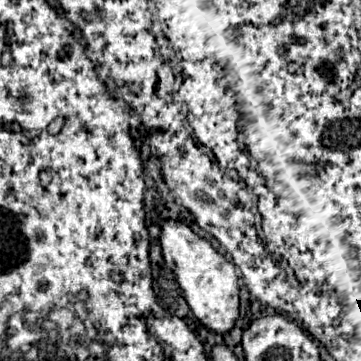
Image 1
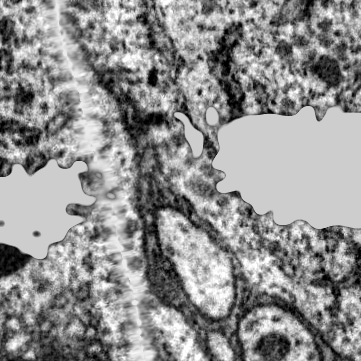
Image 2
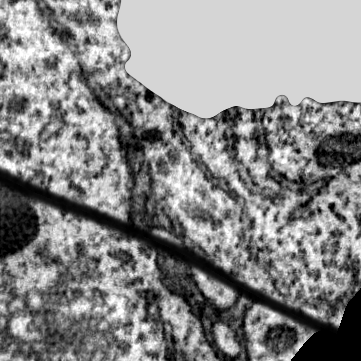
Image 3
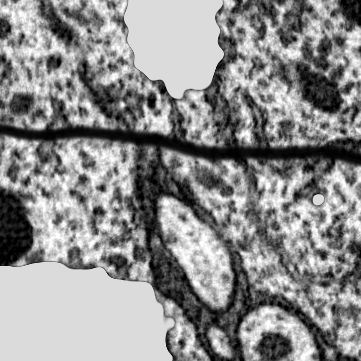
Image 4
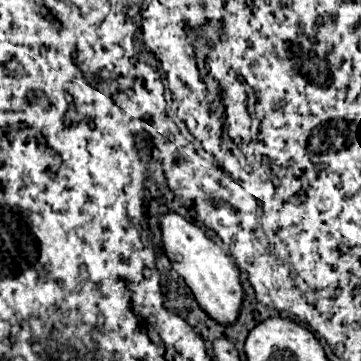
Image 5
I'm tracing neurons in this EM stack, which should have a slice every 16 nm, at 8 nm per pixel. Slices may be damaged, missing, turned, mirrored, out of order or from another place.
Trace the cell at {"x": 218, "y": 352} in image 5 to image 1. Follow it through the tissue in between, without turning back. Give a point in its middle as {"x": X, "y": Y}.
{"x": 223, "y": 359}

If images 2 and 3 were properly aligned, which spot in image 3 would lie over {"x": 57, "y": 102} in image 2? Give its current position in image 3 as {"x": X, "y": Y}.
{"x": 49, "y": 109}

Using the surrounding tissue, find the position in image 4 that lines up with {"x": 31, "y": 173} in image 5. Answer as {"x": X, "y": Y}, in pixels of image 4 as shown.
{"x": 23, "y": 153}

